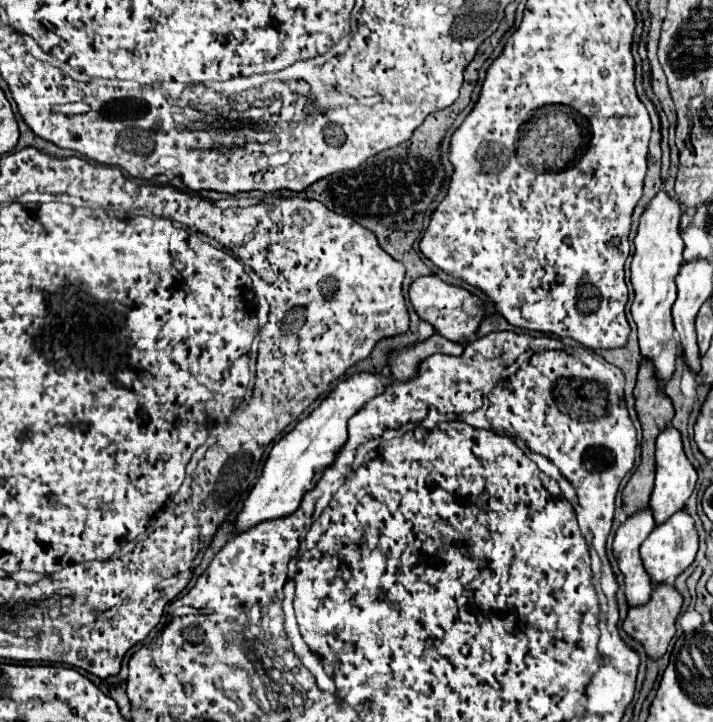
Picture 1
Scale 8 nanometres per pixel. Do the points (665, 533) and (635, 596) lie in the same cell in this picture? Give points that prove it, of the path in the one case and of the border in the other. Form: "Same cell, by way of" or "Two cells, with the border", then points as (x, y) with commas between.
Two cells, with the border (653, 586), (642, 564), (639, 549), (641, 543), (644, 542), (656, 526)

